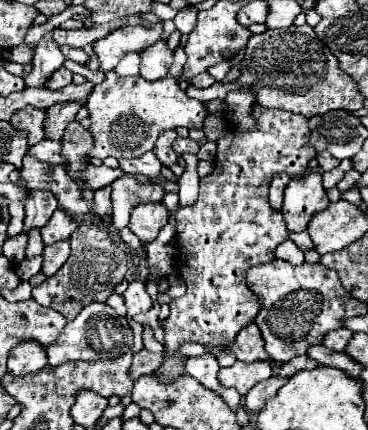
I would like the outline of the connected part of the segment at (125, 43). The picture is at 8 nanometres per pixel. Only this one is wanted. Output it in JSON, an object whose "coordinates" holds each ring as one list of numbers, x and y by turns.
{"coordinates":[[161,21,153,23,151,29,137,25,137,27,121,27,113,31,111,35,95,41,93,45,93,51,99,59,99,71,103,73,111,71,125,53,131,51,139,53,159,39,161,39]]}

